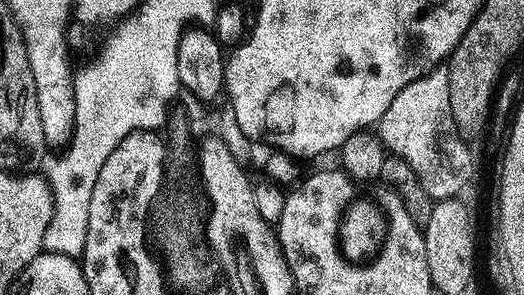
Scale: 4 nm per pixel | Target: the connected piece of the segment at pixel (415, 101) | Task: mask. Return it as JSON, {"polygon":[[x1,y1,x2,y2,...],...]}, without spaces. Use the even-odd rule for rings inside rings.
{"polygon":[[435,67,410,81,408,87,404,87,404,91,400,91,400,95,388,103,388,111,384,111,382,120,376,126,383,145,393,156,411,165,412,171,420,175,424,191,428,191,435,201,457,198,459,185,466,181,470,173,470,159,451,125,450,111,447,109,449,90,448,68]]}

